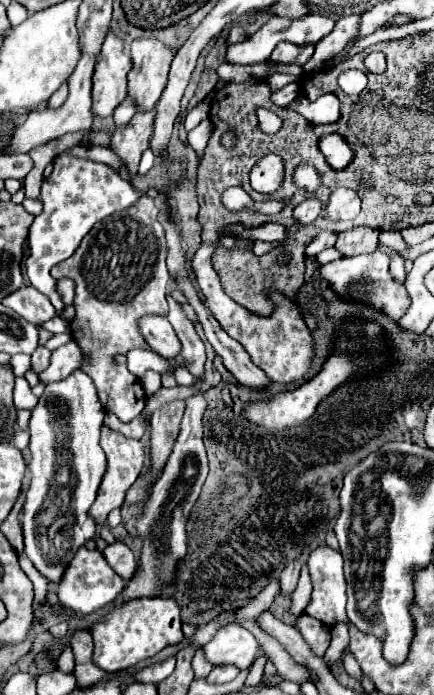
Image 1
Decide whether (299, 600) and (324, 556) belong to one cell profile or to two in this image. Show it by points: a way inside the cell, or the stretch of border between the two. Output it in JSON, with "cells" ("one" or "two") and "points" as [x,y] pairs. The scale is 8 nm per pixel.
{"cells":"two","points":[[303,614],[306,605],[308,605],[309,603],[313,589],[311,579],[309,578],[309,571],[306,565]]}

